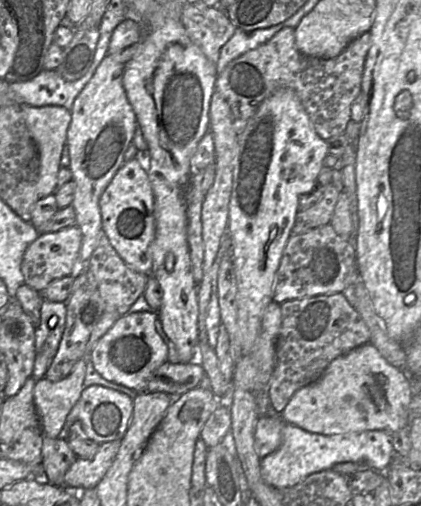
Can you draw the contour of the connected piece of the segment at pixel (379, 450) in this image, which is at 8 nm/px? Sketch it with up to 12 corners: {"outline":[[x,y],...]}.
{"outline":[[286,423],[261,459],[284,489],[338,463],[386,472],[395,454],[384,430],[323,435]]}

